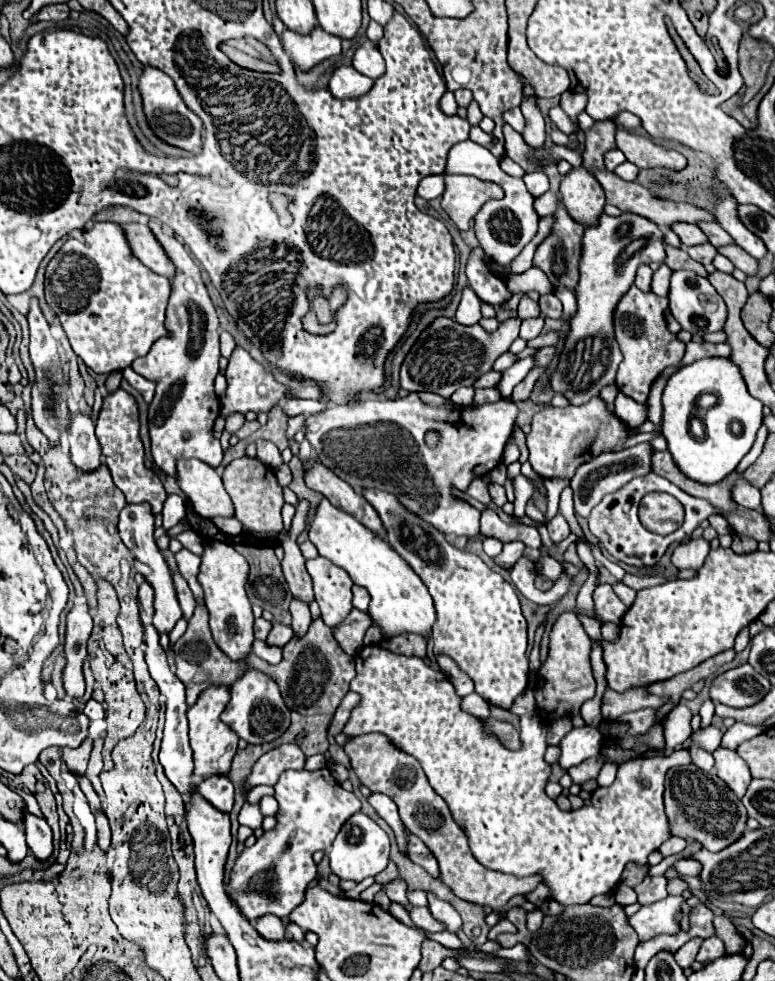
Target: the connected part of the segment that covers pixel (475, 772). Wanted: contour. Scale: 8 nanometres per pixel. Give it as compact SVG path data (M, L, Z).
M375 644L361 648L355 654L355 664L357 676L351 682L351 690L361 694L361 702L351 712L343 732L349 736L381 732L407 754L415 756L421 762L433 790L447 802L455 822L467 834L473 856L485 868L513 876L543 874L543 880L553 890L557 902L567 906L585 904L597 894L613 892L627 862L645 864L647 856L671 838L671 822L667 820L663 808L663 780L669 768L691 764L687 748L675 750L671 756L619 764L617 778L611 786L598 787L592 792L595 793L593 799L579 810L563 812L555 800L545 794L545 784L551 776L551 766L545 762L547 728L536 712L520 717L522 748L519 752L511 752L493 732L485 730L485 722L481 718L461 708L461 696L457 696L455 686L441 672L431 670L421 658L397 654Z

